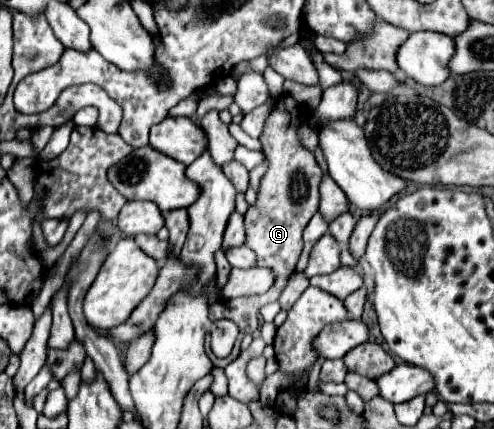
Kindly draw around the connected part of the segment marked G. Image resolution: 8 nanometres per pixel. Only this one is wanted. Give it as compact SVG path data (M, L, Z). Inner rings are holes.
M282 97L272 115L268 117L268 127L264 127L262 133L262 147L264 153L270 161L270 167L266 175L260 179L256 203L248 207L244 215L244 227L246 227L246 241L244 245L250 247L256 253L256 267L268 267L274 271L274 285L264 293L264 295L254 295L254 297L238 297L238 299L222 299L210 303L210 319L230 319L240 327L238 341L234 345L234 351L226 359L218 359L212 349L210 349L210 335L206 337L206 353L214 367L226 367L240 355L240 341L244 335L254 333L258 329L258 311L262 305L272 303L278 299L280 291L284 289L284 283L288 275L296 267L296 259L300 257L302 251L302 231L312 219L312 215L318 209L320 193L318 185L322 179L322 169L318 167L314 155L306 151L300 141L298 141L298 127L302 121L306 121L308 111L304 105L294 101L292 97Z

